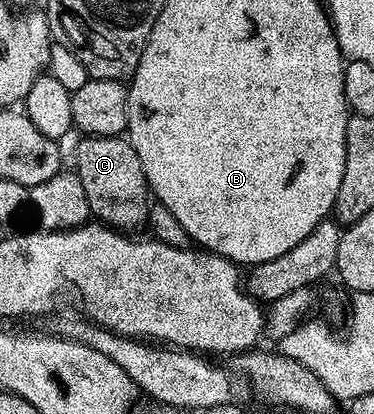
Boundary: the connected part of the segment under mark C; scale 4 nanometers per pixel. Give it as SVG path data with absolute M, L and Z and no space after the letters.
M84 136L82 140L75 153L73 169L81 179L81 187L85 187L91 217L113 229L135 231L139 224L146 222L149 212L149 190L137 151L133 151L131 142L122 136Z

